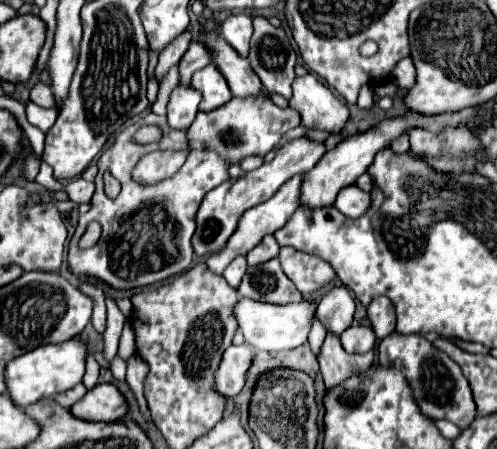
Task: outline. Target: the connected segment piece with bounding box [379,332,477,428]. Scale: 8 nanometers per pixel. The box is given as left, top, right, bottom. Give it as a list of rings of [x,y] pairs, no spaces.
[[[391,332],[389,336],[381,338],[379,362],[391,364],[395,360],[399,360],[405,366],[407,380],[411,382],[411,388],[413,388],[413,398],[425,416],[431,416],[435,420],[445,418],[445,420],[457,424],[459,428],[467,428],[473,422],[473,418],[477,416],[475,414],[477,406],[473,402],[471,388],[461,374],[461,368],[455,362],[451,362],[451,358],[447,354],[433,348],[433,344],[427,338],[417,336],[417,334],[403,336],[399,332]]]

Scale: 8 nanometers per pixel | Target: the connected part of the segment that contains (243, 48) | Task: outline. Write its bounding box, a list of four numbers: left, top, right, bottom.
[221,14,253,58]

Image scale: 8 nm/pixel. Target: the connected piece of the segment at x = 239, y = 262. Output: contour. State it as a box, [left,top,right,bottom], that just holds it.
[223,256,247,288]

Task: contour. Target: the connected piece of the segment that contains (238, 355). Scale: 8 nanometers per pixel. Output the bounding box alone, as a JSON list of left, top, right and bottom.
[215,344,255,398]

